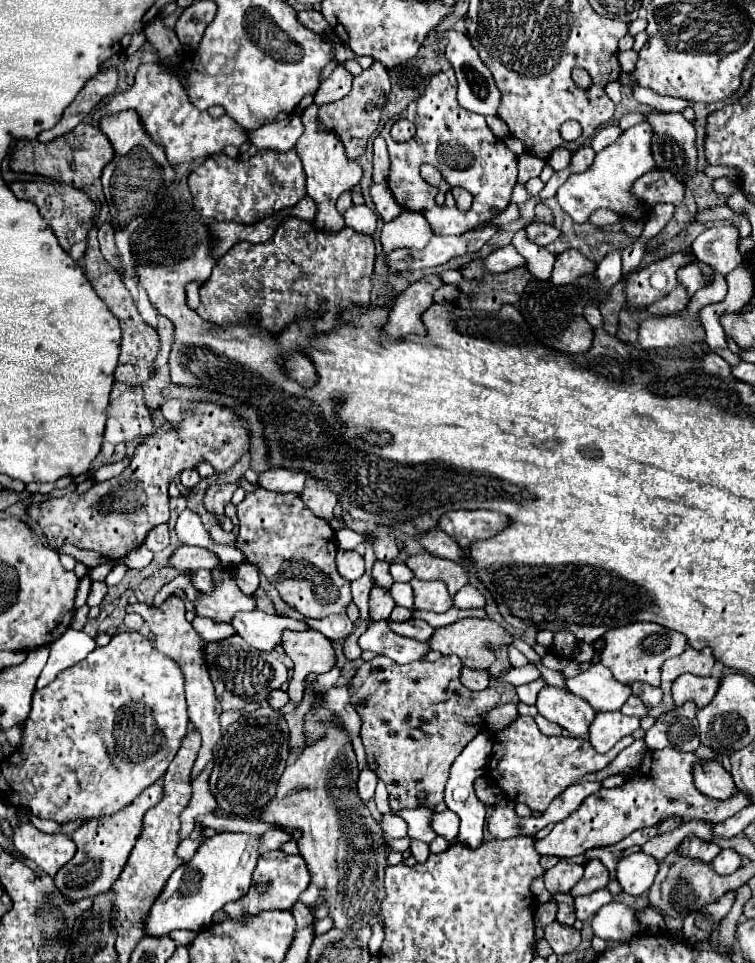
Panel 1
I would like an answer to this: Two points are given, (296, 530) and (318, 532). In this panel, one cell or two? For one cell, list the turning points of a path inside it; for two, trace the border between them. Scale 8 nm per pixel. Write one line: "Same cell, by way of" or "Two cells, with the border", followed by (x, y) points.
Same cell, by way of (307, 531)

